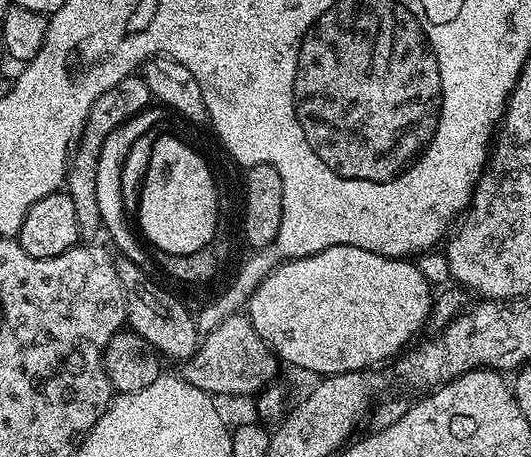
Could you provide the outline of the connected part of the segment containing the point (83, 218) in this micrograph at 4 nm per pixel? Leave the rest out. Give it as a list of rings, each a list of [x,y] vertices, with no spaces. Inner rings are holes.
[[[141,75],[126,77],[116,87],[104,91],[96,103],[92,103],[92,111],[88,111],[88,119],[84,123],[82,133],[78,137],[70,154],[70,163],[66,167],[66,184],[64,191],[76,206],[76,223],[78,235],[82,239],[94,239],[97,233],[103,232],[99,204],[96,203],[96,169],[100,158],[104,139],[120,124],[130,117],[136,116],[151,104],[152,98],[148,91],[148,83]]]

